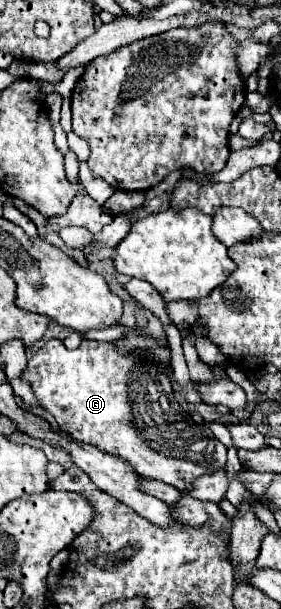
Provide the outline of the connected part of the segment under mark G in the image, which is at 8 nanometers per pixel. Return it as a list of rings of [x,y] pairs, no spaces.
[[[49,340],[27,364],[21,376],[35,392],[41,408],[51,412],[63,432],[79,442],[93,444],[99,450],[119,456],[139,476],[155,478],[175,486],[179,492],[193,488],[193,480],[225,468],[227,448],[213,436],[205,424],[195,424],[173,398],[171,380],[157,372],[153,364],[139,364],[139,356],[123,356],[111,342],[83,340],[77,350],[67,350],[61,340]]]

